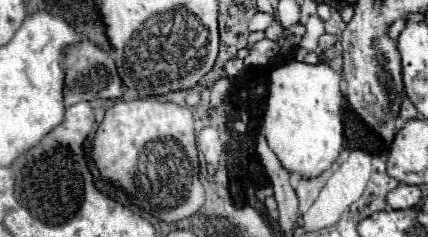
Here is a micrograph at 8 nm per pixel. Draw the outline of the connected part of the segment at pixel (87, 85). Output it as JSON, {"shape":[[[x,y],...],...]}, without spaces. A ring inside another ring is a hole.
{"shape":[[[80,41],[80,45],[70,49],[64,71],[66,71],[66,75],[64,75],[64,107],[70,107],[80,101],[116,99],[126,93],[126,87],[122,85],[122,81],[116,73],[114,57],[88,41]]]}

